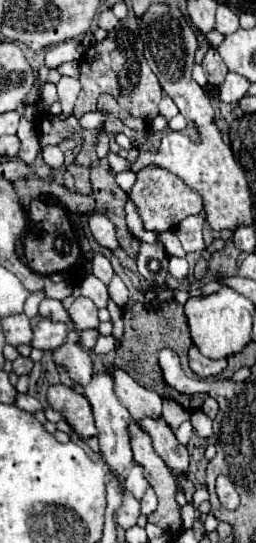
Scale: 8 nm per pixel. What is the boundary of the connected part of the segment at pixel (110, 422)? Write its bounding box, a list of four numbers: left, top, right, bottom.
[85,373,135,483]

